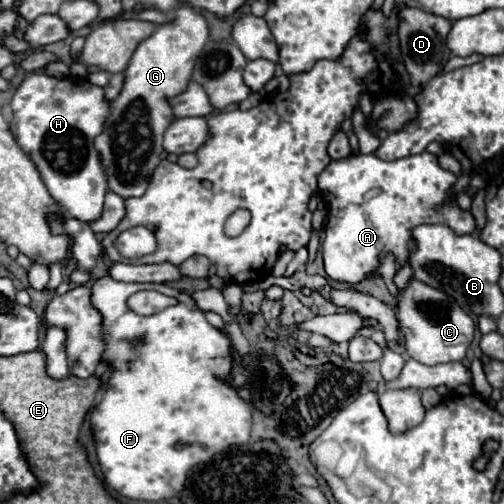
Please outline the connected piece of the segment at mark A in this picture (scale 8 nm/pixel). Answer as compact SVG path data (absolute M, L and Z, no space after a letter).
M421 152L415 156L385 162L375 154L351 154L341 160L331 160L317 176L317 188L329 206L323 260L331 280L355 284L369 276L379 260L393 252L401 270L395 274L397 288L413 278L409 254L413 250L411 230L419 224L447 224L457 234L473 234L475 218L463 212L455 202L447 202L445 194L455 184L457 176L437 164L437 156Z

